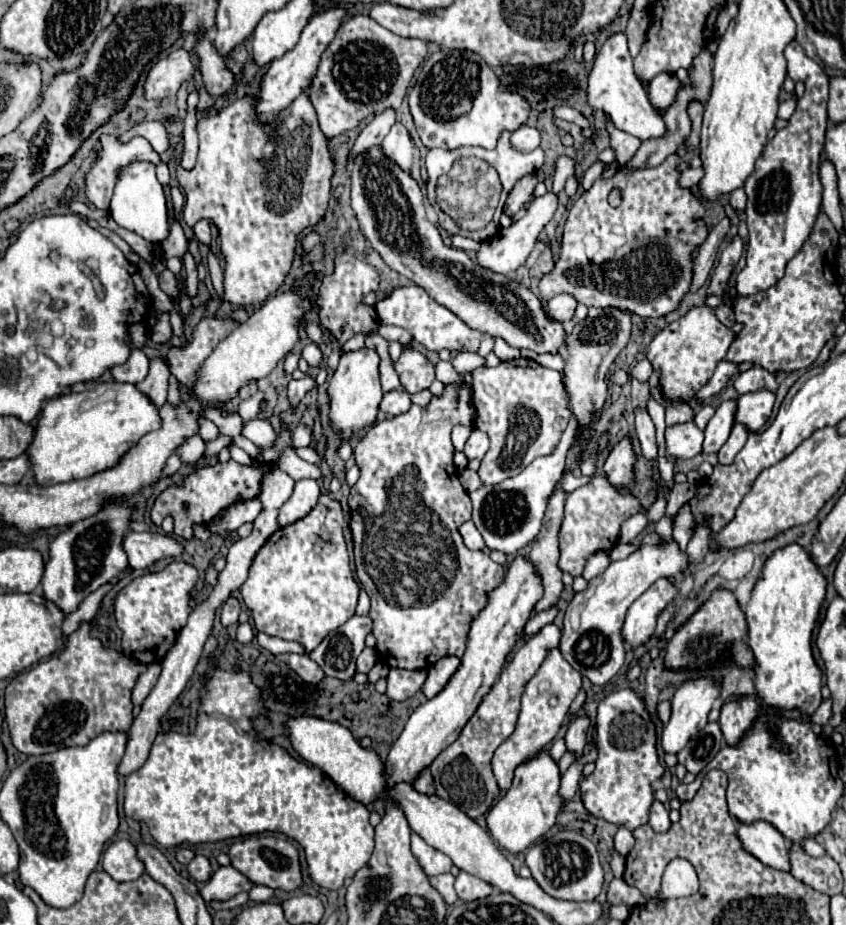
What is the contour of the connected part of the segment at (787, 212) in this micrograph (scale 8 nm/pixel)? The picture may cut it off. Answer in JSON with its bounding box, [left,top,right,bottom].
[737,42,829,296]

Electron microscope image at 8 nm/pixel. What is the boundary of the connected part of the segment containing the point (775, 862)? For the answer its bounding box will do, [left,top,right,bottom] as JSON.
[737,820,789,870]

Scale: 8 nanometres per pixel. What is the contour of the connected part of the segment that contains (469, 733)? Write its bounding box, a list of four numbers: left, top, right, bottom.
[431,624,561,820]

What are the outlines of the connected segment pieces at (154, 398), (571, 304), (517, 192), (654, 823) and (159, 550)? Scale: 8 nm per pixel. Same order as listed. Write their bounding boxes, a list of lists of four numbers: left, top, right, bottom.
[[137,360,169,408],[545,294,577,322],[505,176,537,216],[649,800,671,832],[123,532,183,570]]

